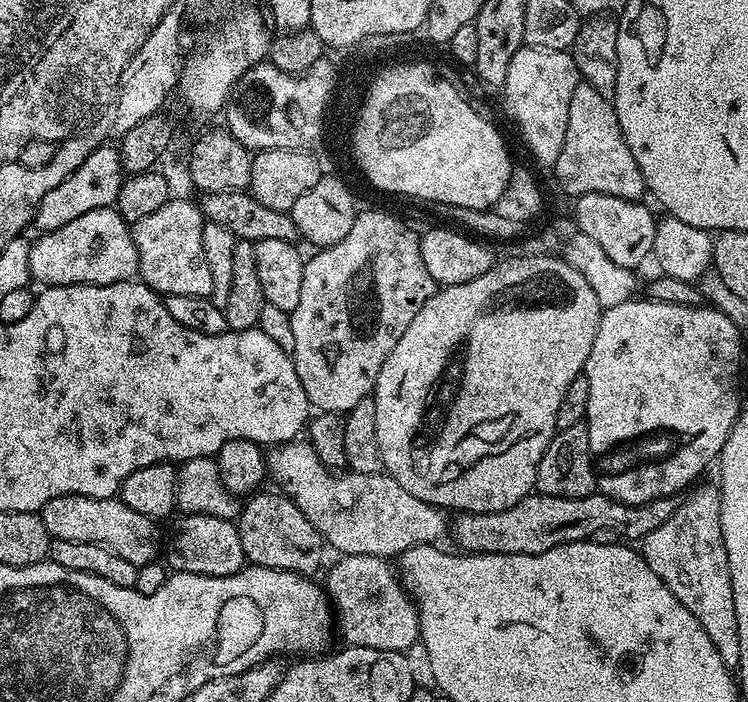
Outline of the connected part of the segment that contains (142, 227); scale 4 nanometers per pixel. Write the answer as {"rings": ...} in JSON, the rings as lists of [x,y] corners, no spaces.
{"rings":[[[170,198],[154,214],[131,225],[134,246],[140,255],[139,279],[161,297],[174,294],[211,297],[210,266],[206,266],[206,254],[202,252],[204,214],[195,199],[176,199]]]}

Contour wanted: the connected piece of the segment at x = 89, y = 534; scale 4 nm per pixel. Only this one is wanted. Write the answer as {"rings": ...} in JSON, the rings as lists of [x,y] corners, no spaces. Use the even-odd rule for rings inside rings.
{"rings":[[[59,496],[50,498],[39,513],[42,522],[46,522],[46,530],[52,540],[66,542],[90,542],[106,546],[114,554],[122,554],[126,562],[151,564],[162,552],[162,532],[158,529],[157,521],[146,514],[138,514],[138,510],[130,510],[123,500],[113,498],[90,498],[89,496]]]}

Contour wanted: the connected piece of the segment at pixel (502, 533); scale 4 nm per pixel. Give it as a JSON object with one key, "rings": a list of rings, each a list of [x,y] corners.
{"rings":[[[529,494],[522,498],[522,502],[514,502],[506,510],[497,512],[461,512],[451,521],[450,532],[461,544],[465,553],[485,552],[486,554],[542,554],[546,550],[554,550],[563,544],[573,544],[579,540],[590,540],[595,531],[603,529],[616,530],[617,534],[628,542],[642,542],[650,530],[658,530],[670,514],[674,514],[678,503],[676,496],[654,498],[654,502],[641,504],[627,504],[618,502],[609,496],[593,494],[582,498],[566,498],[565,496],[545,496],[543,494]]]}

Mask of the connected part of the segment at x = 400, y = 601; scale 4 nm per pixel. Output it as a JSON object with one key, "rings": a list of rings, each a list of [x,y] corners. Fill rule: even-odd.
{"rings":[[[341,555],[339,559],[340,561],[328,572],[326,595],[330,601],[331,607],[334,609],[334,620],[338,625],[338,636],[344,639],[343,643],[354,648],[373,648],[374,650],[394,650],[395,652],[407,653],[409,651],[408,647],[410,647],[412,643],[415,645],[420,639],[420,612],[416,609],[416,602],[412,599],[408,589],[404,587],[397,569],[393,567],[393,565],[391,568],[391,566],[388,565],[391,563],[382,556]]]}

